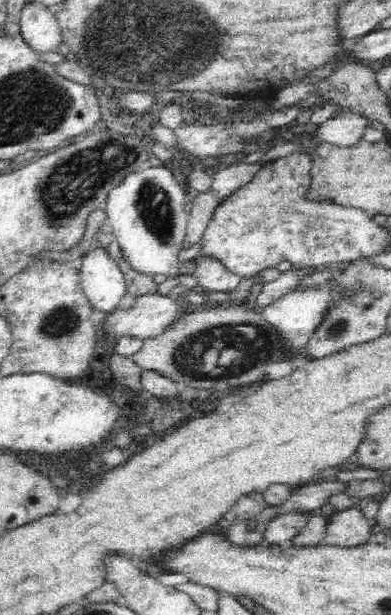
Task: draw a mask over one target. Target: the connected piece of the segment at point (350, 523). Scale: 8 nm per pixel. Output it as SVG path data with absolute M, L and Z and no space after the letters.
M360 506L335 512L326 521L326 534L321 545L352 549L372 542L372 522L364 518Z

